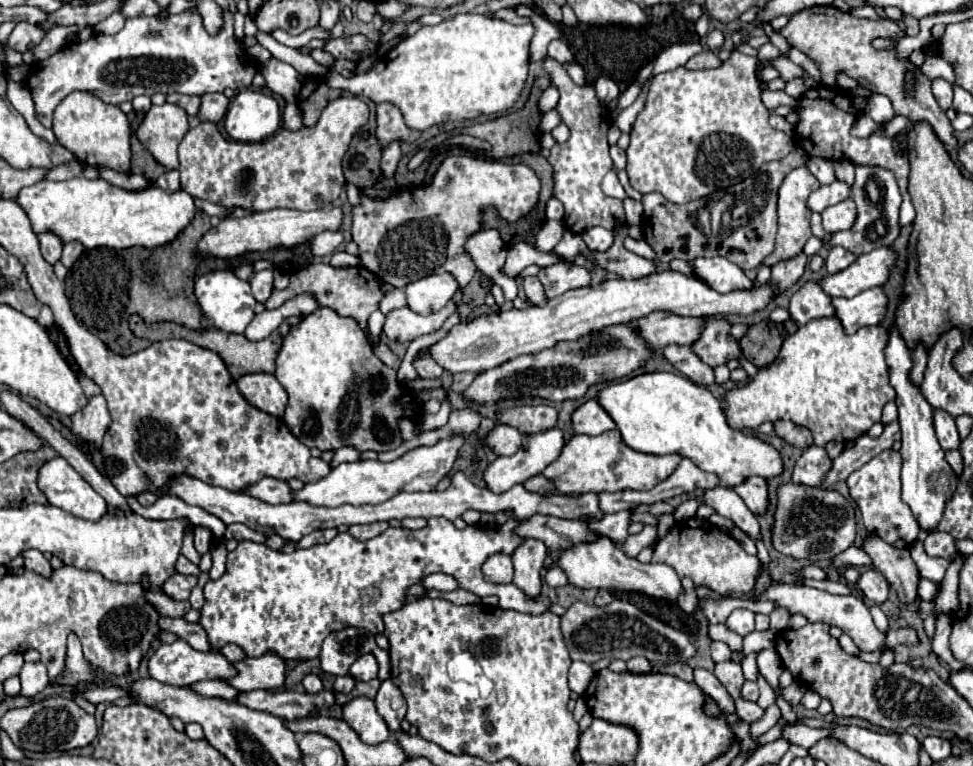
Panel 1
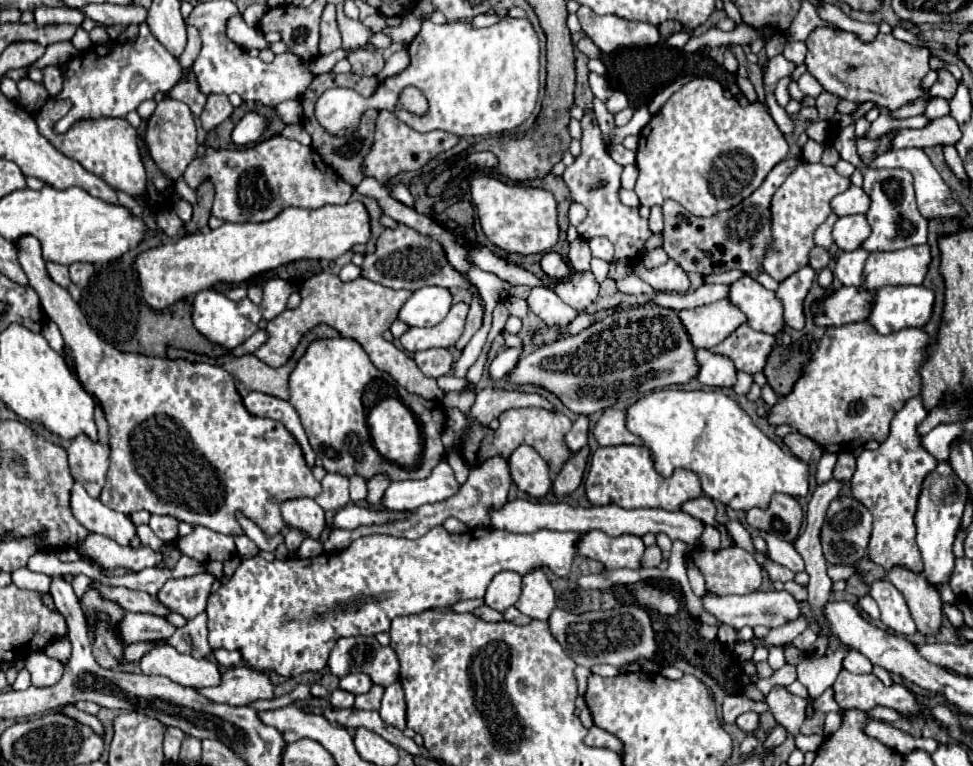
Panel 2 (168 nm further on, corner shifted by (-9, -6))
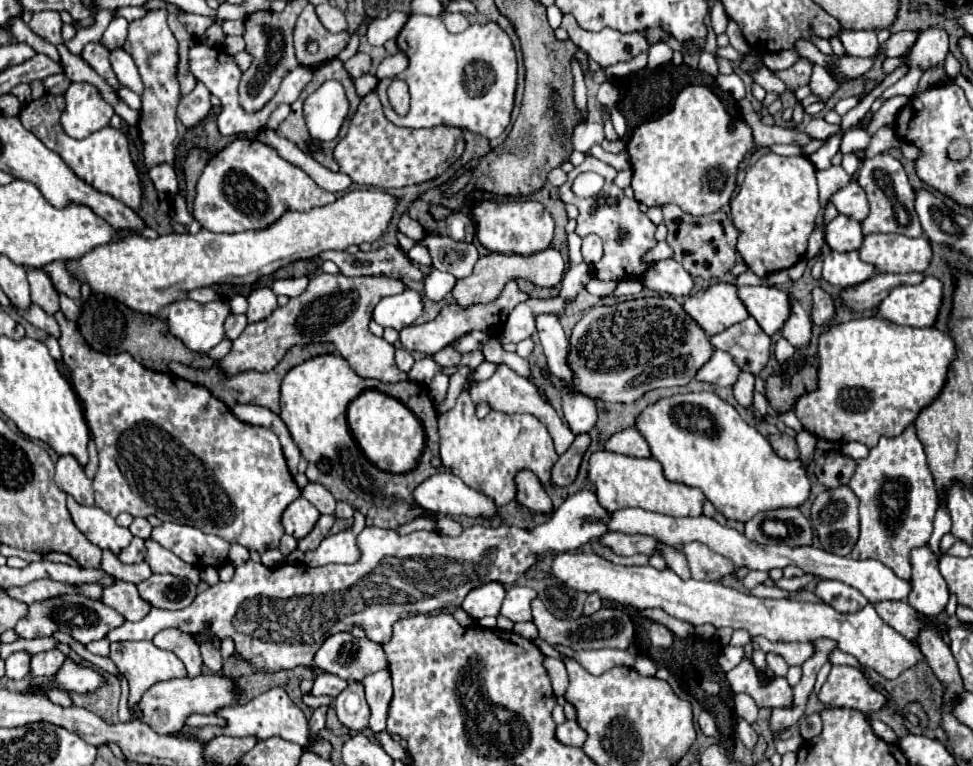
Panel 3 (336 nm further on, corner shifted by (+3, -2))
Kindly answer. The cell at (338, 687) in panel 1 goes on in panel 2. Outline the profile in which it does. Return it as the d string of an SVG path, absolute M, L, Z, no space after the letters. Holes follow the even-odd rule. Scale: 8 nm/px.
M336 689L336 691L330 695L330 703L332 703L332 707L338 707L338 709L354 707L354 695L348 693L348 691Z

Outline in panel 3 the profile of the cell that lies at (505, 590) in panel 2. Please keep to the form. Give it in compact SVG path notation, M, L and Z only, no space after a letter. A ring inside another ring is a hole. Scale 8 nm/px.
M496 581L492 583L486 583L482 587L476 587L472 589L464 603L462 603L462 609L472 617L472 619L482 619L482 617L496 617L498 611L500 611L500 605L502 605L502 599L504 599L504 587Z

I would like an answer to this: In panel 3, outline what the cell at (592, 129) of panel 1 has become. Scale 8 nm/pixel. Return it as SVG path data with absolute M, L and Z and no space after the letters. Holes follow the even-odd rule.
M588 155L586 161L582 165L578 165L572 173L568 173L568 183L564 183L560 187L562 191L562 201L564 203L574 203L578 207L578 227L576 233L586 237L588 233L594 233L602 239L604 243L604 257L596 263L594 267L594 277L598 281L626 281L626 279L640 279L644 275L644 271L648 271L648 267L654 267L654 261L644 261L642 257L656 245L654 233L656 233L656 225L638 209L638 201L636 199L628 199L624 195L624 191L620 187L616 187L614 183L616 179L616 169L612 169L610 165L598 161L596 157ZM584 171L594 171L594 173L602 173L604 177L604 187L596 197L590 199L580 199L572 193L572 183L574 179L584 173Z

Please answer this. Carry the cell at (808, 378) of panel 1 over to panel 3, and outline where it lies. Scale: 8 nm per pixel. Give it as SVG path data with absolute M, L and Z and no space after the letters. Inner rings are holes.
M862 317L828 327L818 339L818 359L818 389L798 399L796 417L816 437L838 443L860 441L872 449L882 431L884 437L900 435L936 399L948 379L948 367L956 359L956 345L948 333L938 329L914 329L896 325L884 317Z

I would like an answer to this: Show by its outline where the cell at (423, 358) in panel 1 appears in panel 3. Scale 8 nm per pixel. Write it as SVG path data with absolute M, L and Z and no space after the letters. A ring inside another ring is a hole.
M404 347L396 349L396 367L398 367L400 371L408 371L412 365L414 365L412 353L410 353L408 349L404 349Z

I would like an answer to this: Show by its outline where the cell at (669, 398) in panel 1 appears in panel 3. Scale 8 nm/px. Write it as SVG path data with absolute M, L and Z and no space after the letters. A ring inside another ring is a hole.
M684 393L660 399L640 413L636 425L648 441L652 457L662 463L666 479L702 489L706 499L726 519L746 523L760 511L800 507L810 497L810 481L804 465L798 459L780 459L768 439L748 425L738 411L716 393ZM692 411L708 411L712 415L716 423L714 437L694 431L688 425Z

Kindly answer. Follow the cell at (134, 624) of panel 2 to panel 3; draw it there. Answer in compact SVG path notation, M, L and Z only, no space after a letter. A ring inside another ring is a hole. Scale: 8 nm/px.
M58 595L56 599L46 599L40 603L30 603L26 617L22 617L14 631L20 639L36 639L36 637L52 637L56 631L62 631L82 645L90 641L100 641L106 637L108 631L120 627L126 619L116 613L114 609L106 607L104 603L96 599L88 599L84 595Z

